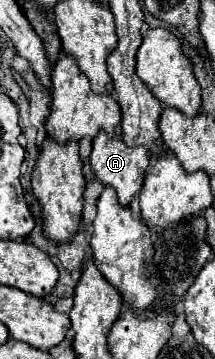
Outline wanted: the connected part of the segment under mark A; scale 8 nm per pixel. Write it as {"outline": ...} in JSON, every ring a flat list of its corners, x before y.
{"outline":[[99,133,93,139,93,153,91,153,91,167,105,185,115,187,119,203,129,205,133,195,141,189,145,171,151,163,151,151,147,147,129,147,125,141,121,141,121,135,109,137,109,133]]}

